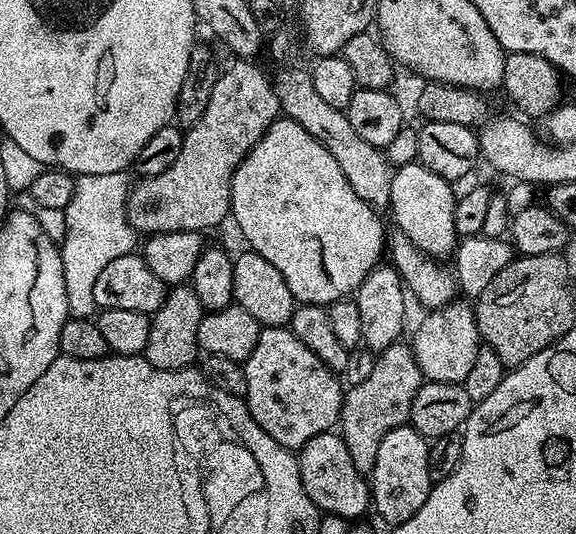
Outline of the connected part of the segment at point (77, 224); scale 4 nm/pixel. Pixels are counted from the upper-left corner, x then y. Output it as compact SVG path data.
M127 172L113 174L89 174L76 179L73 198L69 198L65 214L65 238L59 244L61 266L65 278L67 310L71 316L90 317L96 311L93 302L93 282L97 274L122 256L136 251L137 233L127 220Z

